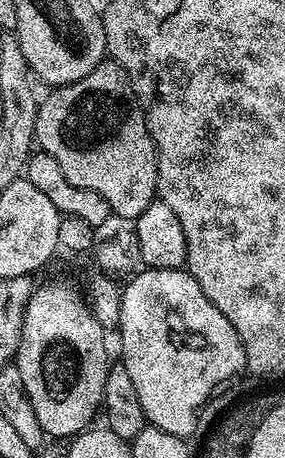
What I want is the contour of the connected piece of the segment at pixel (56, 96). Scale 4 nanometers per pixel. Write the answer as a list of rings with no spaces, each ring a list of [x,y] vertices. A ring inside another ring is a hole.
[[[103,61],[87,77],[75,81],[66,87],[59,87],[48,92],[49,96],[40,100],[38,117],[35,121],[36,146],[46,151],[55,161],[59,161],[59,169],[71,185],[79,185],[79,189],[91,189],[91,193],[99,193],[103,201],[107,201],[110,212],[123,218],[137,220],[158,198],[157,147],[149,135],[145,111],[141,107],[128,73],[112,61]]]

